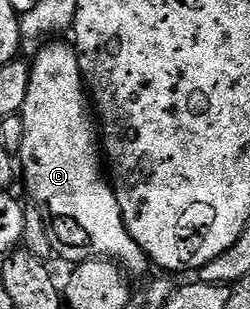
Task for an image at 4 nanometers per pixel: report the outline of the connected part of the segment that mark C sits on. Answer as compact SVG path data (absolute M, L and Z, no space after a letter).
M51 41L39 51L31 66L29 93L22 109L24 140L17 154L21 164L21 183L31 194L30 202L40 208L49 220L49 230L53 236L53 247L71 265L78 265L86 259L106 257L119 264L128 276L148 274L149 260L141 245L133 241L123 220L121 205L117 205L115 188L105 174L105 159L101 154L101 139L97 134L97 123L89 110L89 95L85 90L83 74L79 68L79 55L70 42Z

